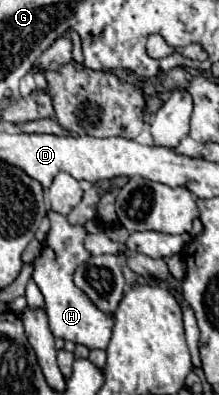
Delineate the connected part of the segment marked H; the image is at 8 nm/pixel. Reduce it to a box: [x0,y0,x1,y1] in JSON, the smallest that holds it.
[32,213,112,349]

